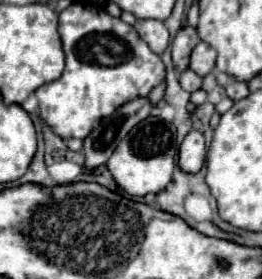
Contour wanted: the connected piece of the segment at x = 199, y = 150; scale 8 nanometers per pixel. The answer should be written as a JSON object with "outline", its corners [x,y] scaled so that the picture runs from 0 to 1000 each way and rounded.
{"outline":[[[729,462],[683,527],[683,599],[714,620],[752,620],[782,584],[782,498],[767,470]]]}

